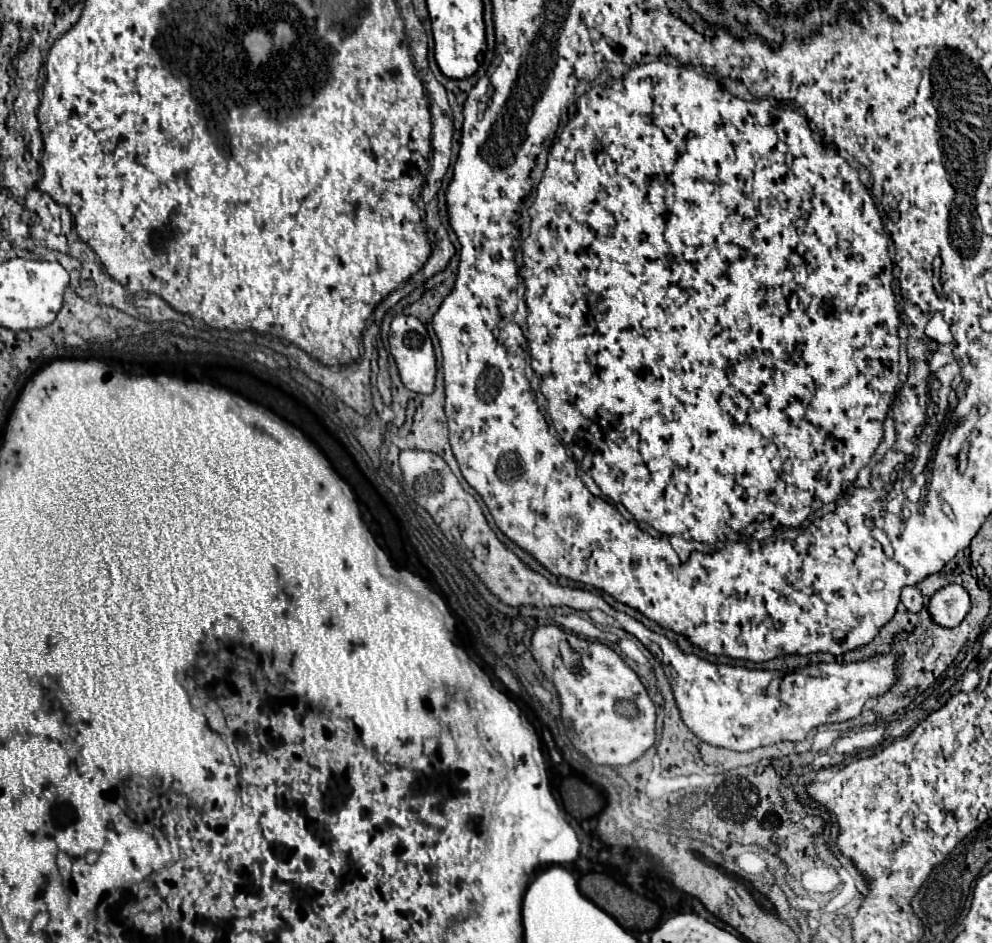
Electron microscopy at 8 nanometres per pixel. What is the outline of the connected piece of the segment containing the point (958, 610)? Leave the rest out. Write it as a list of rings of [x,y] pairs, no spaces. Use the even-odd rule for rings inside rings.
[[[949,584],[931,596],[927,612],[931,620],[943,628],[959,626],[969,612],[969,594],[959,584]]]

